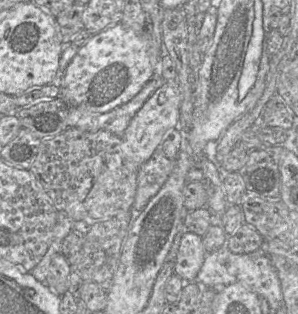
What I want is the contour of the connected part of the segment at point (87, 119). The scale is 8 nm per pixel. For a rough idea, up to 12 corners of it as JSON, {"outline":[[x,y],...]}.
{"outline":[[152,77],[132,99],[105,113],[68,105],[68,127],[123,137],[165,81]]}

